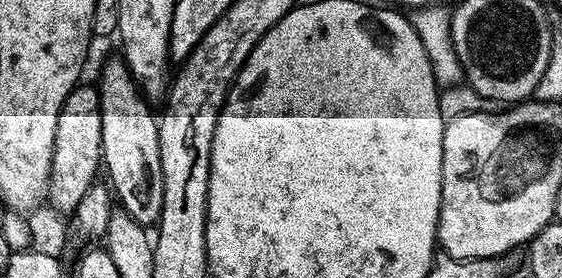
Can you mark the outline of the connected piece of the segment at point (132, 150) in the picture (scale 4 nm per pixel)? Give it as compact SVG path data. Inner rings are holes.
M124 60L109 61L101 69L101 114L103 115L103 147L101 160L104 172L109 172L107 178L120 208L131 215L140 225L156 226L163 211L163 167L159 151L158 118L152 113L150 102L143 96L138 84L133 80L133 74Z

